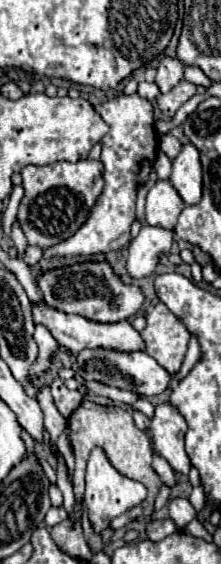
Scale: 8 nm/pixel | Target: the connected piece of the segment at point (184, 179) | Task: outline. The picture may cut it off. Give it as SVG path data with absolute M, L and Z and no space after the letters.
M184 143L180 155L172 161L170 183L184 199L186 205L196 205L202 197L202 165L198 149L192 143Z

